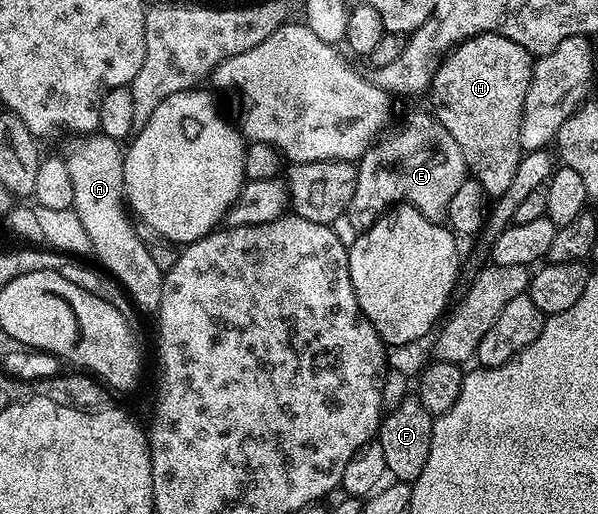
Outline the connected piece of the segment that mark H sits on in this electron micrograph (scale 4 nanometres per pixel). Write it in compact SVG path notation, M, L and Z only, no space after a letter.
M476 35L446 55L427 92L433 102L432 114L459 145L468 174L479 180L491 197L502 195L519 169L523 154L519 129L534 62L523 45L515 45L507 37Z

